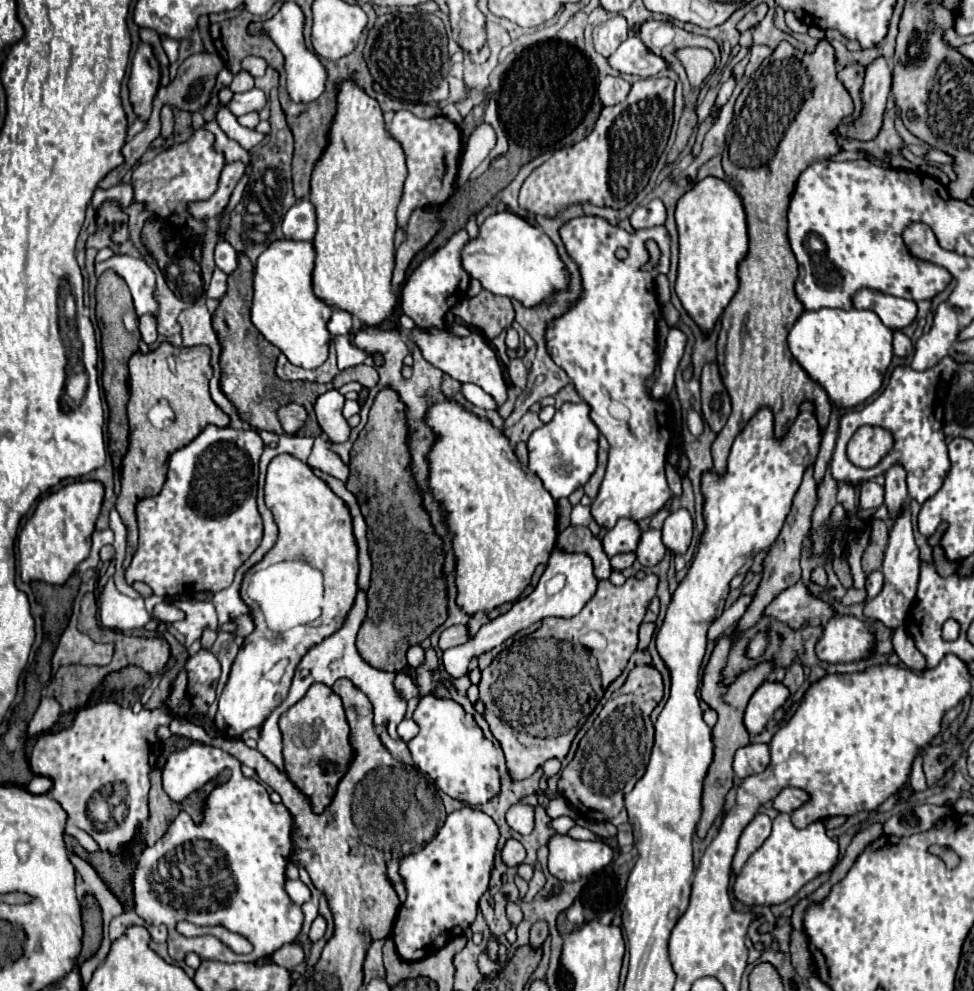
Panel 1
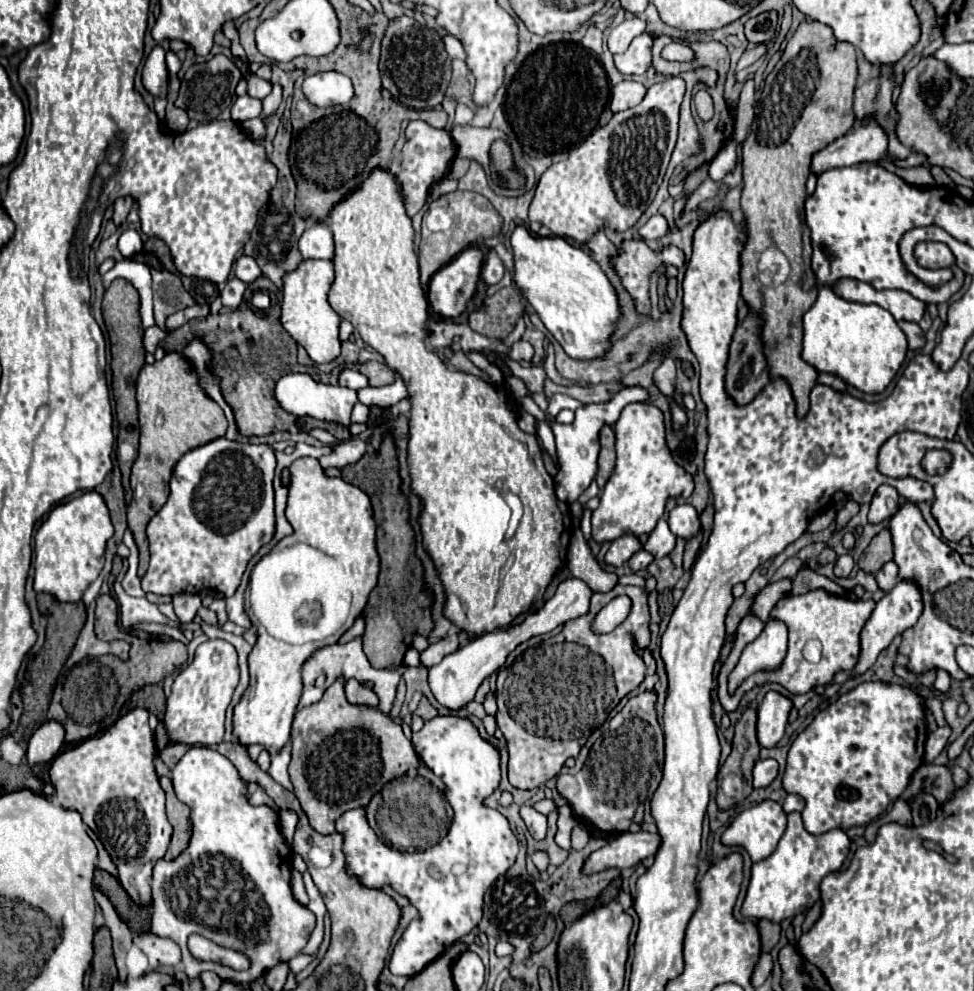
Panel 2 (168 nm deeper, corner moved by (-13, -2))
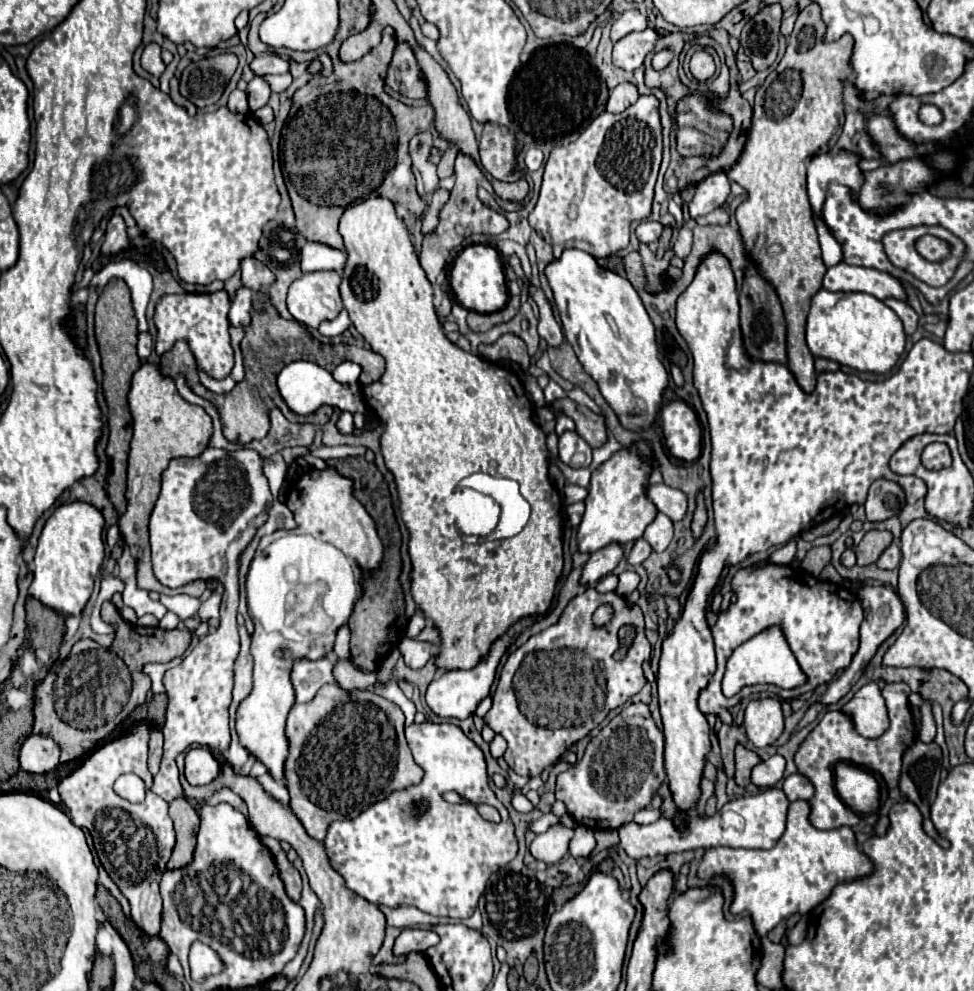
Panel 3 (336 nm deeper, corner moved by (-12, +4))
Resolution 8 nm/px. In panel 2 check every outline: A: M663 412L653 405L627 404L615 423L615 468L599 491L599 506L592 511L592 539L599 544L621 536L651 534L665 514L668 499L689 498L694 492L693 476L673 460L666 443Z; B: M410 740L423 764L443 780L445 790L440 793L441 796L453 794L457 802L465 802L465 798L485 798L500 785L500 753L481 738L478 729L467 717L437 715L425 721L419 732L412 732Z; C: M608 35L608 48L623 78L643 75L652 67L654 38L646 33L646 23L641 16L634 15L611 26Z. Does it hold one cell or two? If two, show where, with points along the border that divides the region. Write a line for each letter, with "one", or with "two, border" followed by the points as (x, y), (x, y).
A: one
B: one
C: two, border (645, 33), (637, 35), (623, 51), (614, 55)

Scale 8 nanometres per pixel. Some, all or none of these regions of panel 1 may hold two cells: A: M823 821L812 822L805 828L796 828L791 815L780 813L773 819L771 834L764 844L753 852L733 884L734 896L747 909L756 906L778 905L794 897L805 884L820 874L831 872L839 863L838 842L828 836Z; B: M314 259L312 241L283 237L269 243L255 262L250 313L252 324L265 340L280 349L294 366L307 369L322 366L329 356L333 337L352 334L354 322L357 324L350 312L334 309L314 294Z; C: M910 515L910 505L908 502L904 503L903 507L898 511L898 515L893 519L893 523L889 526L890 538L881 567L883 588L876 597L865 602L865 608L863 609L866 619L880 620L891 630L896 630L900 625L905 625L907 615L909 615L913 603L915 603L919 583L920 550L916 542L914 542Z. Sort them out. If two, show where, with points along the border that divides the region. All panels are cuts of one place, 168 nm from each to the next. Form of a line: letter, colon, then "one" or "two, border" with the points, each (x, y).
A: one
B: two, border (335, 309), (326, 324), (332, 337)
C: one

